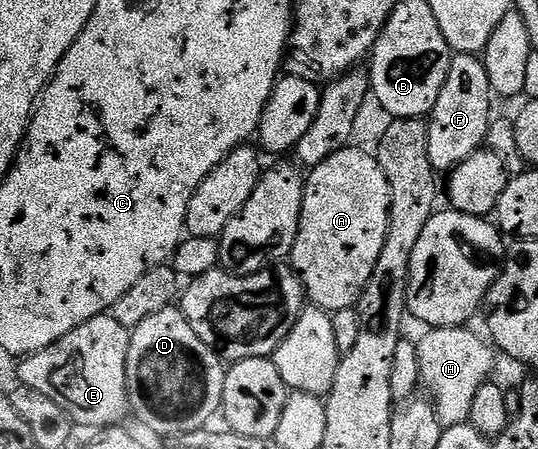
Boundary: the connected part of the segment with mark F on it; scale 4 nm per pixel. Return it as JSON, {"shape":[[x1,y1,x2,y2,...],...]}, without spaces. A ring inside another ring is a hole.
{"shape":[[456,53,451,59,449,74,438,95,437,105,427,120,430,164,437,172,450,171,484,147,493,120,490,110,492,99,489,76,482,59,475,54]]}

